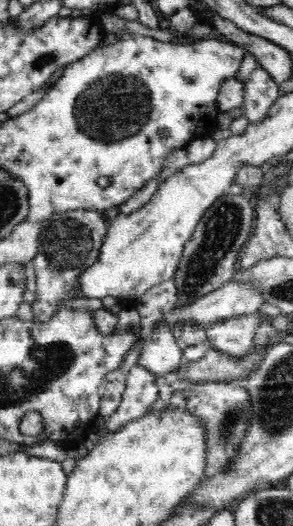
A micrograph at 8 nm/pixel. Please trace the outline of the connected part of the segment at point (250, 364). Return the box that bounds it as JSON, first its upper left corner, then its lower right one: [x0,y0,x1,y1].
[174,344,274,383]

